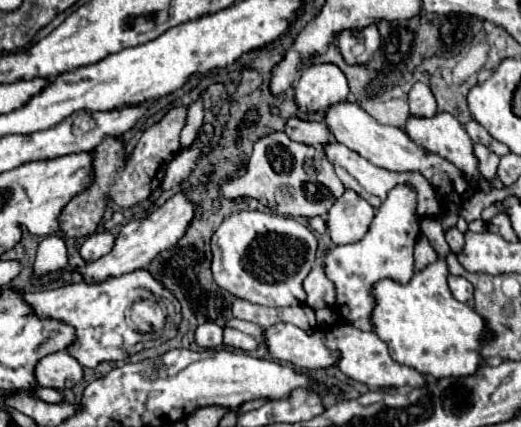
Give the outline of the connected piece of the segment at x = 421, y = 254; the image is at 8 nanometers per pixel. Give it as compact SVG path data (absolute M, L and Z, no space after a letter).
M419 236L417 238L417 244L415 244L415 268L417 270L425 270L429 264L433 264L437 260L437 252L435 248L431 246L429 238L427 236Z

